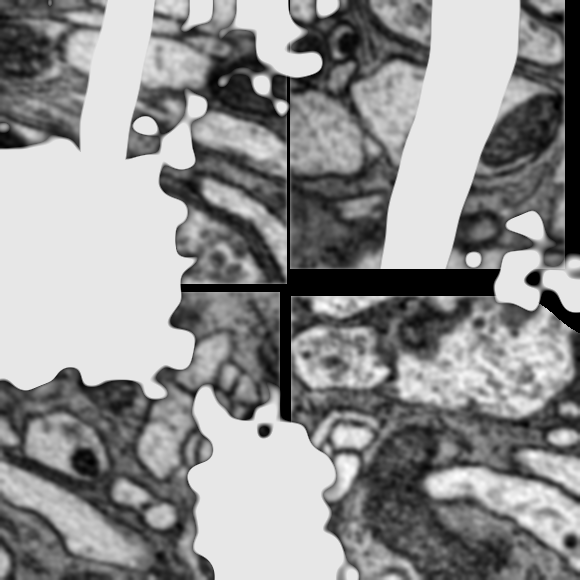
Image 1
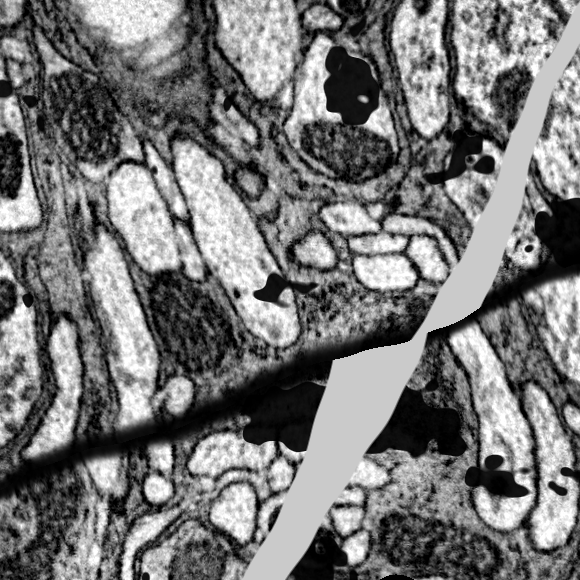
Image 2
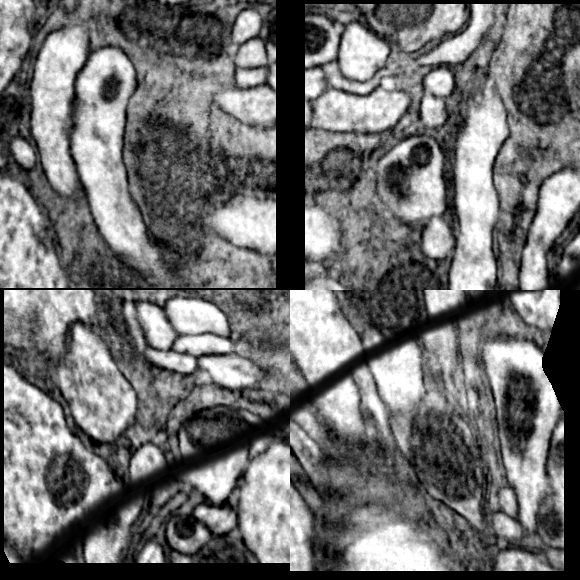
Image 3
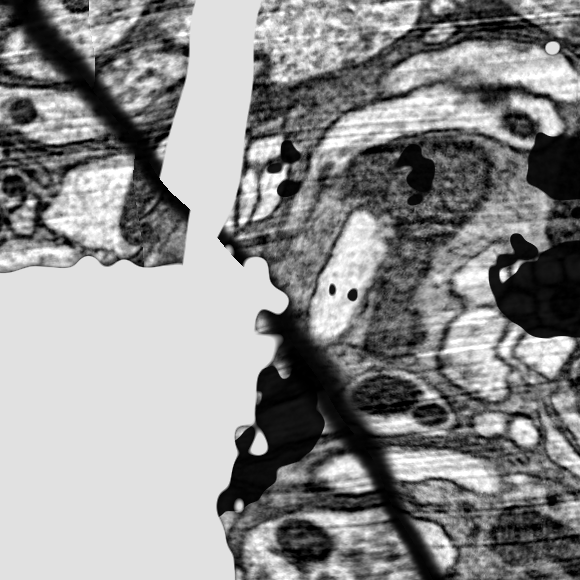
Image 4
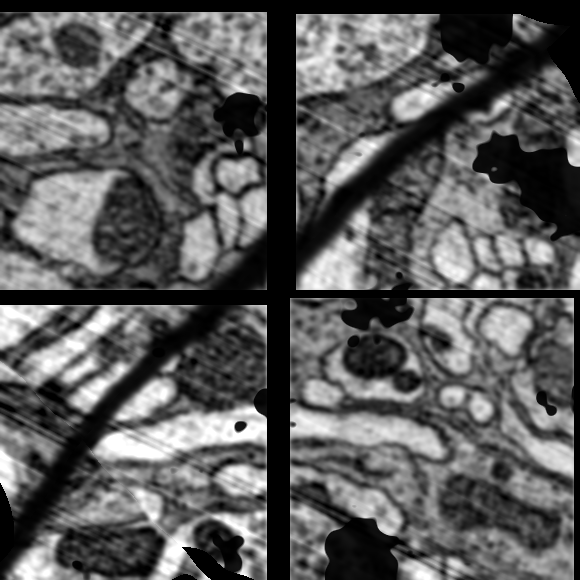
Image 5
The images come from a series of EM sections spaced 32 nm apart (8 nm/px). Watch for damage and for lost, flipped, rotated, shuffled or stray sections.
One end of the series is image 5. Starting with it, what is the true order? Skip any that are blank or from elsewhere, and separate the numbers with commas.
5, 4, 3, 2, 1

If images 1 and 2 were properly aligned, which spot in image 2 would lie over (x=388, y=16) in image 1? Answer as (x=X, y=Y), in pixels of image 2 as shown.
(x=402, y=31)

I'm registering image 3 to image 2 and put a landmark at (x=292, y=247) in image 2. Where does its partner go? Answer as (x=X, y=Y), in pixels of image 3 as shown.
(x=288, y=344)

